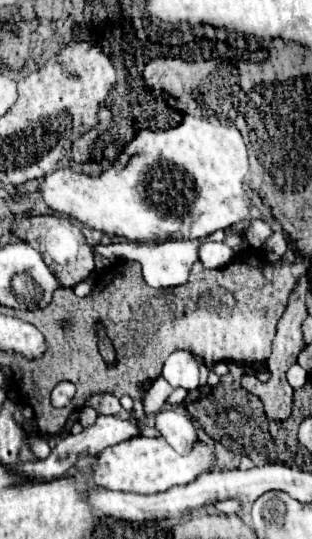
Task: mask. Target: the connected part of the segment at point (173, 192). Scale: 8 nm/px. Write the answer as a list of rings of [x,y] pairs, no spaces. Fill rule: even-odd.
[[[185,116],[179,126],[169,130],[141,130],[101,176],[75,174],[71,168],[61,168],[45,176],[41,194],[55,212],[89,224],[107,236],[123,236],[131,242],[167,242],[183,238],[203,240],[249,216],[251,200],[243,190],[245,174],[242,172],[248,170],[247,146],[235,126]]]

